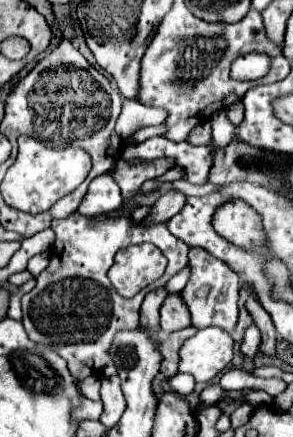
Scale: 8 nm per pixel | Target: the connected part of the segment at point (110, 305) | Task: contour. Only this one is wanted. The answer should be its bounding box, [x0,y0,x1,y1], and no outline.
[22,201,190,379]

